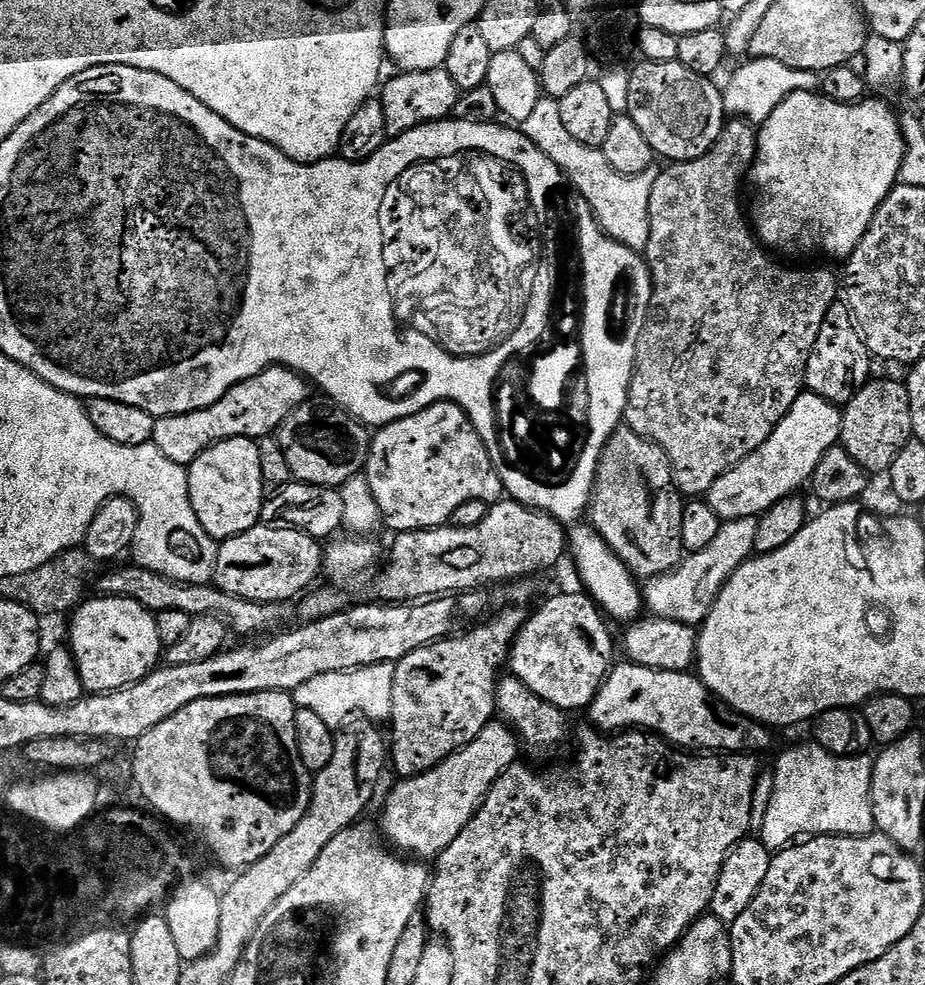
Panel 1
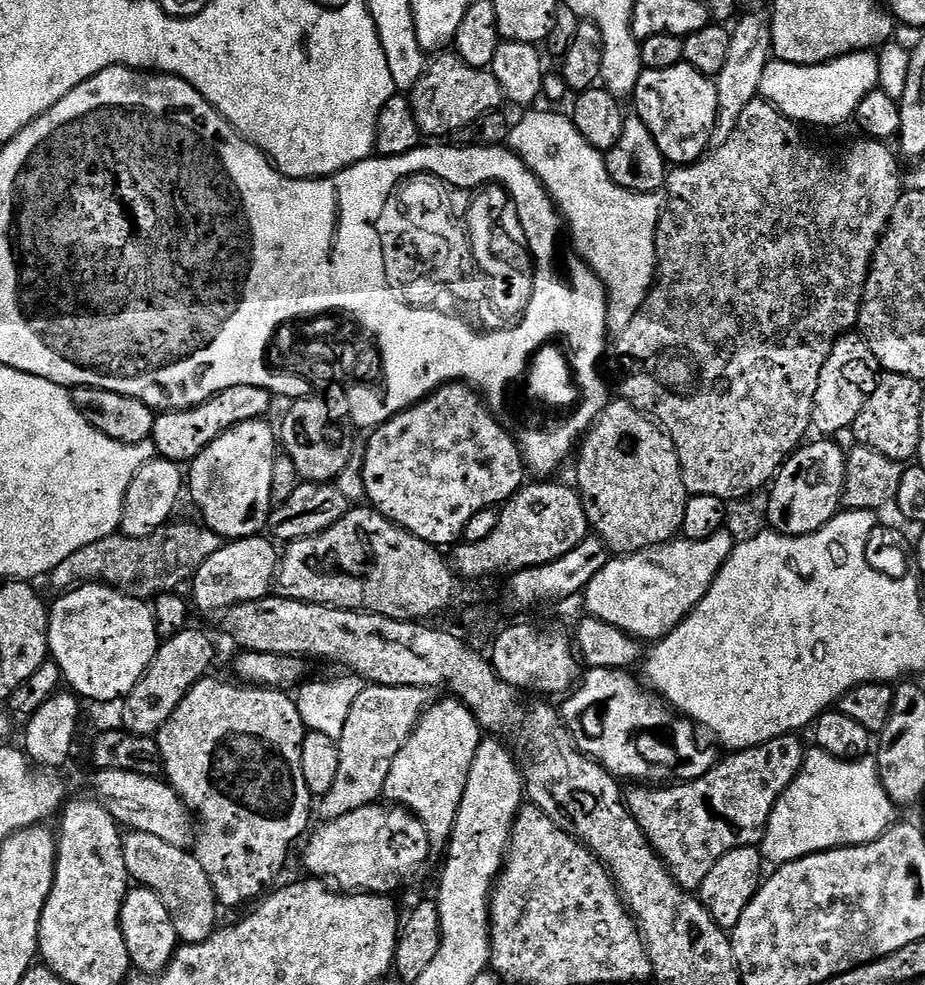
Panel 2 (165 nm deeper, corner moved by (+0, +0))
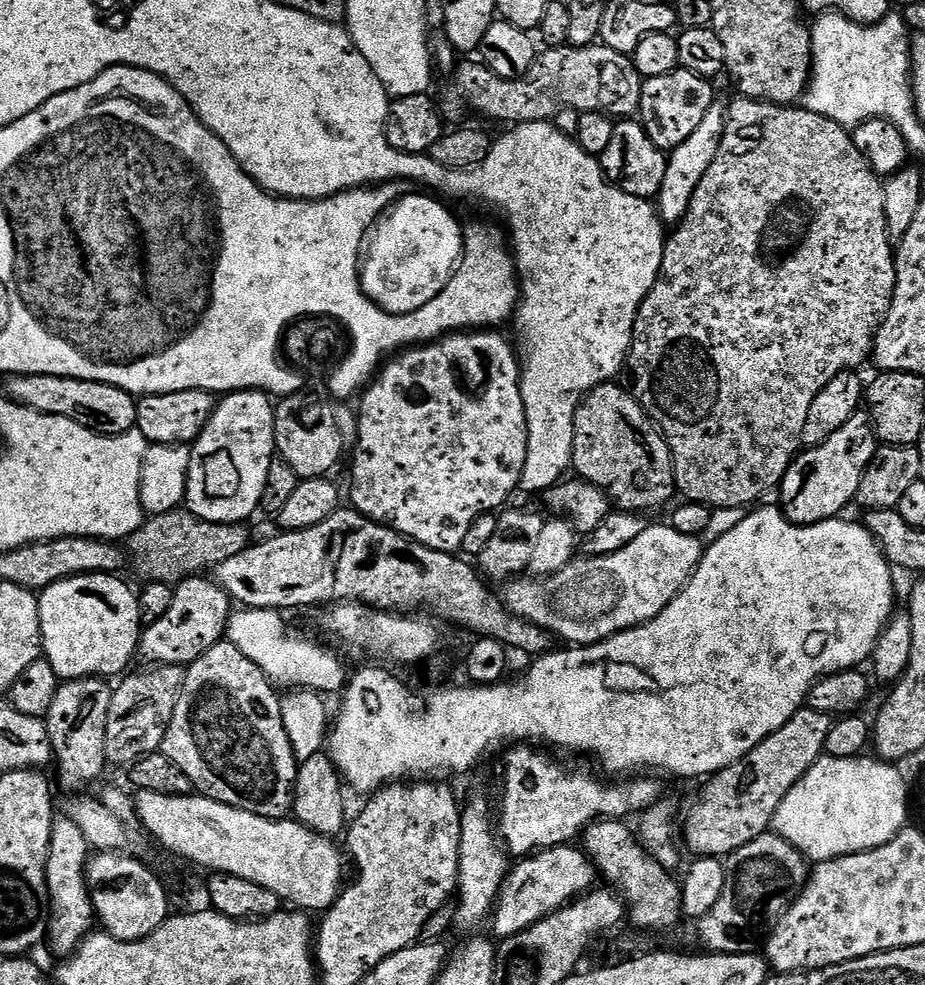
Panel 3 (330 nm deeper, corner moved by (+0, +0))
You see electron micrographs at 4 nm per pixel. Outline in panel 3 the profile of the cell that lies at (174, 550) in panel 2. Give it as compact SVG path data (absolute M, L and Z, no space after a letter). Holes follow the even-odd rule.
M177 510L164 516L152 516L143 528L127 537L126 544L130 552L132 547L133 554L140 559L140 572L145 581L176 586L189 576L207 573L207 568L208 571L216 569L226 562L226 558L234 558L234 554L242 554L242 550L250 547L244 527L243 523L206 522L190 511Z

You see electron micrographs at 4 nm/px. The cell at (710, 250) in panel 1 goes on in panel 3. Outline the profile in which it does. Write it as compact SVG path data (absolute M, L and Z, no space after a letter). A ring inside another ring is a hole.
M736 98L736 101L734 101L734 102L733 102L733 104L730 104L730 115L729 115L729 116L728 116L728 117L727 117L727 124L726 124L726 126L725 126L725 128L724 128L724 140L723 140L723 141L722 141L722 142L721 142L721 148L720 148L720 153L718 153L718 154L717 154L717 157L716 157L716 158L714 158L714 162L713 162L713 165L712 165L712 166L710 166L710 168L709 168L709 172L708 172L708 173L706 173L706 175L705 175L705 177L704 177L704 178L702 178L702 180L701 180L701 184L700 184L700 185L699 185L699 186L698 186L698 188L697 188L697 190L696 190L696 193L695 193L695 194L693 194L693 200L692 200L692 206L691 206L691 208L690 208L690 209L689 209L689 211L688 211L688 213L687 213L687 217L686 217L686 219L685 219L685 220L684 220L684 221L683 221L683 223L681 223L681 224L680 224L680 225L679 225L679 227L677 227L677 228L676 228L676 229L675 229L675 231L676 231L676 230L677 230L677 232L676 232L676 233L674 233L674 234L673 234L673 236L672 236L672 233L671 233L671 235L669 235L669 236L668 236L668 237L667 237L667 240L666 240L666 243L665 243L665 245L664 245L664 267L663 267L663 268L661 268L661 269L660 269L660 279L659 279L659 280L657 280L657 281L656 281L656 285L655 285L655 286L653 286L653 287L652 287L652 293L651 293L651 294L649 294L649 295L648 295L648 296L647 296L647 298L646 298L646 299L645 299L645 300L644 300L644 302L643 302L643 304L642 304L642 306L641 306L641 307L640 307L640 313L639 313L639 315L637 315L637 316L636 316L636 333L635 333L635 335L634 335L634 336L633 336L633 341L632 341L632 351L631 351L631 353L630 353L630 372L631 372L631 368L632 368L632 372L633 372L633 374L634 374L634 375L636 375L636 386L634 386L634 393L635 393L635 396L636 396L636 399L637 399L637 400L639 400L639 402L640 402L640 404L641 404L641 406L643 406L643 408L645 408L645 409L646 409L646 410L647 410L647 412L648 412L648 415L649 415L649 416L651 416L651 418L652 418L652 421L654 421L654 422L655 422L655 423L656 423L656 426L657 426L657 428L659 428L659 429L660 429L660 431L661 431L661 432L663 432L663 434L664 434L664 438L665 438L665 440L667 440L667 441L668 441L668 445L669 445L669 446L670 446L670 450L671 450L671 451L672 451L672 465L673 465L673 466L675 466L675 468L676 468L676 487L677 487L677 489L678 489L678 492L679 492L679 495L680 495L680 496L681 496L681 497L682 497L682 496L683 496L683 495L684 495L684 497L683 497L683 499L684 499L684 500L685 500L685 501L688 501L688 502L691 502L691 503L693 503L693 504L707 504L707 505L708 505L708 507L709 507L709 508L711 508L711 509L713 509L713 510L719 510L719 508L744 508L744 507L745 507L745 508L744 508L744 509L747 509L747 508L748 508L748 507L749 507L749 506L752 506L752 505L755 505L755 504L756 504L756 503L757 503L757 502L760 502L760 501L756 501L756 502L755 502L755 500L760 500L760 499L762 499L762 498L763 498L763 496L764 496L764 495L766 495L766 494L767 494L767 492L768 492L768 491L770 491L770 490L771 490L771 488L772 488L772 491L773 491L773 490L776 490L776 489L779 489L779 487L780 487L780 485L781 485L781 484L783 484L783 483L784 483L784 475L786 475L786 473L788 473L788 468L789 468L789 467L791 467L791 465L792 465L792 464L793 464L793 463L795 463L795 461L796 461L796 457L797 457L797 456L799 456L799 455L800 455L800 453L801 453L801 451L802 451L802 449L803 449L803 448L804 448L804 447L805 447L805 443L804 443L804 440L803 440L803 432L804 432L804 431L805 431L805 430L806 430L806 424L807 424L807 420L808 420L808 419L809 419L809 418L810 418L810 408L811 408L811 407L812 407L812 406L814 406L814 402L815 402L815 401L816 401L816 399L817 399L817 398L818 398L818 396L819 396L819 395L820 395L820 394L822 394L822 392L823 392L823 391L824 391L824 390L826 390L826 386L830 386L830 382L831 382L831 381L832 381L832 380L834 380L834 379L836 379L836 378L838 378L838 377L839 377L839 376L843 376L843 375L845 375L845 374L848 374L848 373L851 373L851 372L852 372L852 371L853 371L853 370L860 370L860 369L856 369L856 368L860 368L860 367L862 367L862 366L863 366L863 364L864 364L864 363L866 363L866 362L867 362L867 360L868 360L868 363L869 363L869 360L870 360L870 357L871 357L871 356L872 356L872 355L873 355L873 352L874 352L874 349L875 349L875 346L876 346L876 338L877 338L877 333L878 333L878 332L879 332L879 331L880 331L880 329L881 329L881 328L883 328L883 327L884 327L884 319L886 319L886 317L888 317L888 311L889 311L889 310L890 310L890 309L891 309L891 308L892 308L892 295L893 295L893 294L894 294L894 292L895 292L895 290L896 290L896 257L895 257L895 255L894 255L894 244L893 244L893 248L892 248L892 240L891 240L891 238L892 238L892 239L893 239L893 237L892 237L892 236L891 236L891 235L890 235L890 229L889 229L889 226L888 226L888 219L887 219L887 218L886 218L886 198L885 198L885 197L884 197L884 186L883 186L883 183L882 183L882 180L881 180L881 177L879 177L879 176L877 176L877 175L876 175L876 172L875 172L875 170L873 170L873 168L872 168L872 166L871 166L871 164L869 164L869 163L868 163L868 158L867 158L867 156L865 156L865 155L864 155L864 153L863 153L863 151L862 151L862 149L861 149L861 147L860 147L860 145L858 145L858 144L856 144L856 143L854 143L854 142L853 142L853 141L852 141L852 134L851 134L851 131L849 131L849 129L848 129L848 128L847 128L847 127L845 127L845 125L843 125L843 124L839 124L839 123L838 123L838 122L834 122L834 121L833 121L833 120L831 120L831 119L830 119L830 118L826 118L826 117L825 117L825 116L823 116L823 115L822 115L822 114L814 114L814 113L813 113L813 112L810 112L810 111L808 111L808 109L807 109L807 107L804 107L804 106L785 106L785 105L783 105L783 104L770 104L770 103L768 103L768 101L767 101L767 100L750 100L750 99L747 99L747 98Z

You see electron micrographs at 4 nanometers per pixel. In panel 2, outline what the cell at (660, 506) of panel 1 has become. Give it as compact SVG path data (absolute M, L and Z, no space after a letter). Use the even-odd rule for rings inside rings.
M609 399L585 433L576 458L579 460L574 482L586 510L588 525L613 553L641 552L659 544L668 544L681 535L680 527L690 493L682 482L676 447L656 421L649 420L628 400Z

